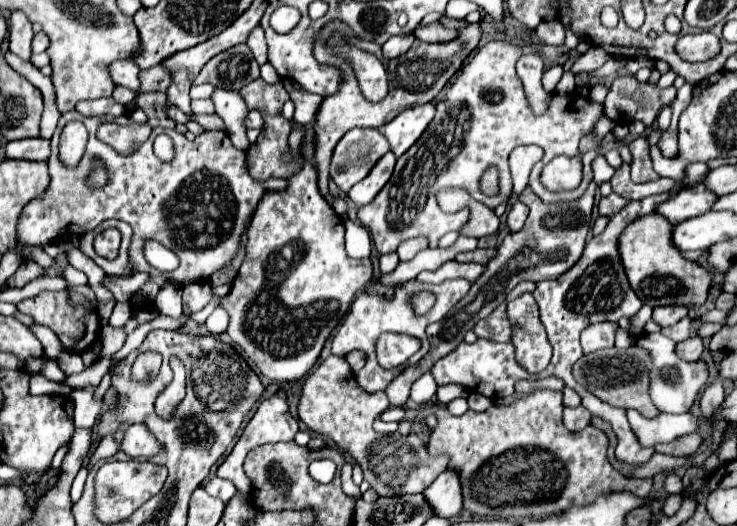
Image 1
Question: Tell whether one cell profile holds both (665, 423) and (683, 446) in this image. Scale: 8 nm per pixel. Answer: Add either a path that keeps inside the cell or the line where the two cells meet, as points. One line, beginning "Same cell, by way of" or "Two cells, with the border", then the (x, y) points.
Two cells, with the border (654, 447), (656, 444), (659, 443), (672, 442), (672, 440), (675, 440), (676, 438), (688, 434), (697, 433)

